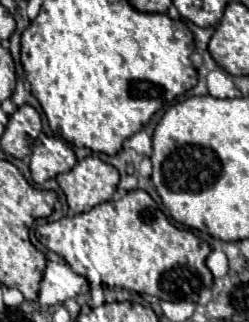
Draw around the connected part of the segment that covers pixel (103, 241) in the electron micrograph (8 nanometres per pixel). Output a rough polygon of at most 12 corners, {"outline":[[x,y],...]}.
{"outline":[[144,190],[36,238],[92,290],[198,302],[212,248]]}

